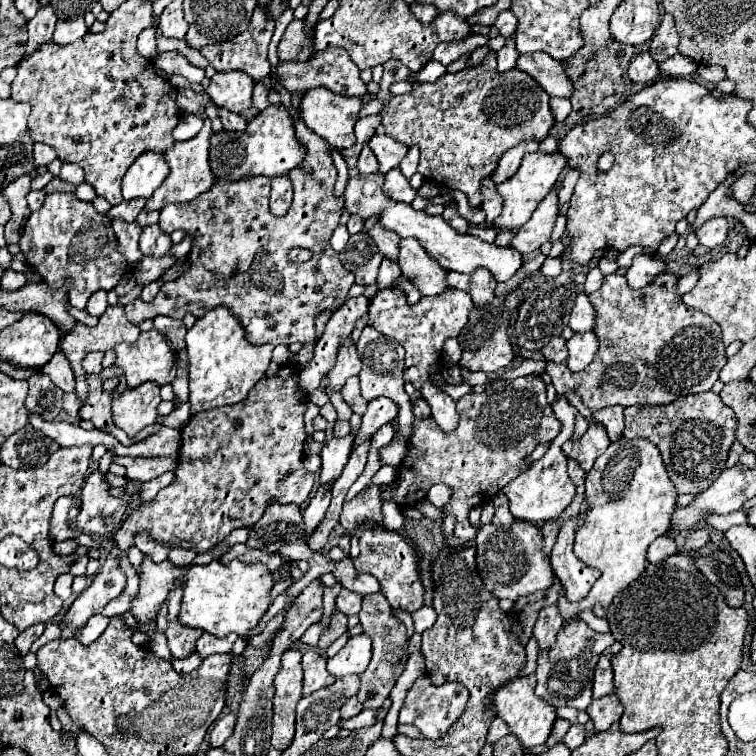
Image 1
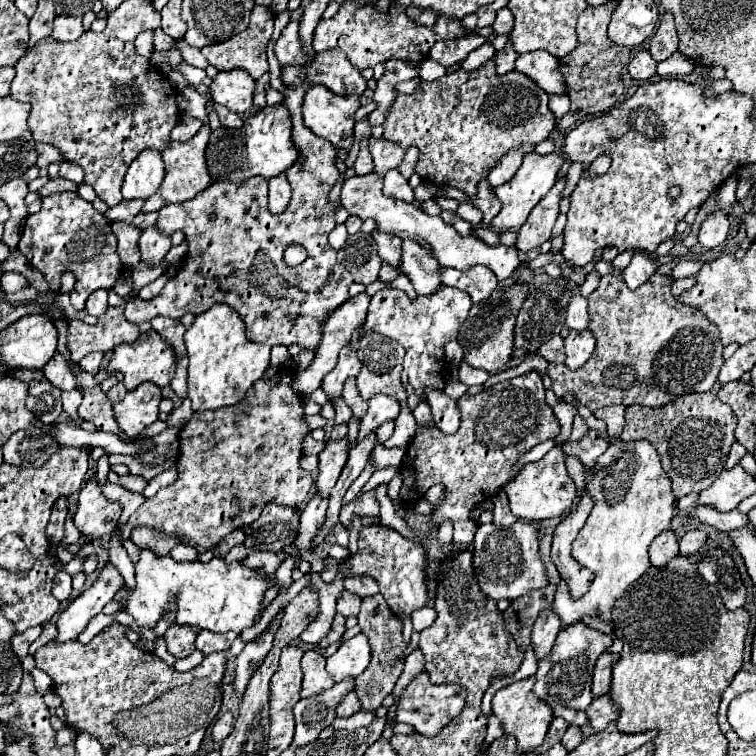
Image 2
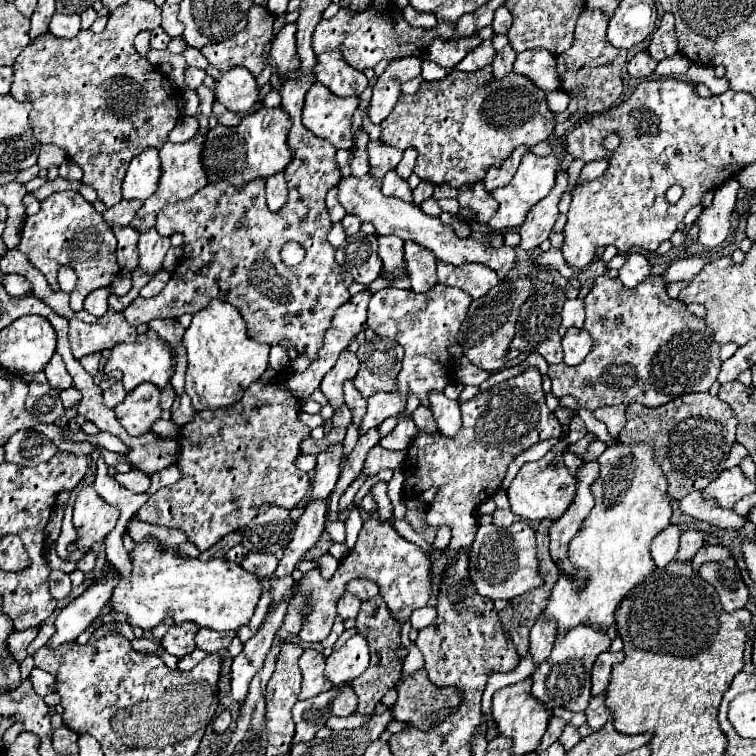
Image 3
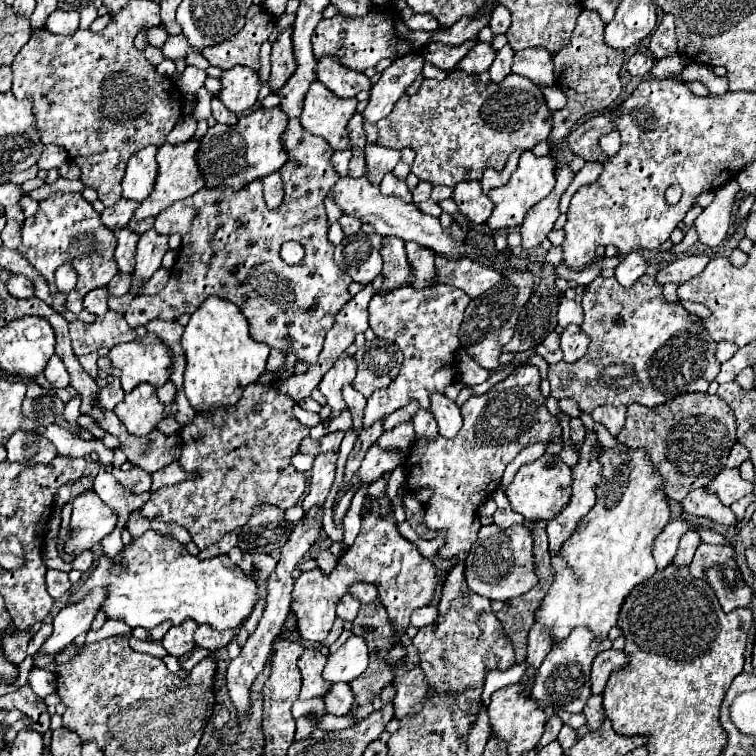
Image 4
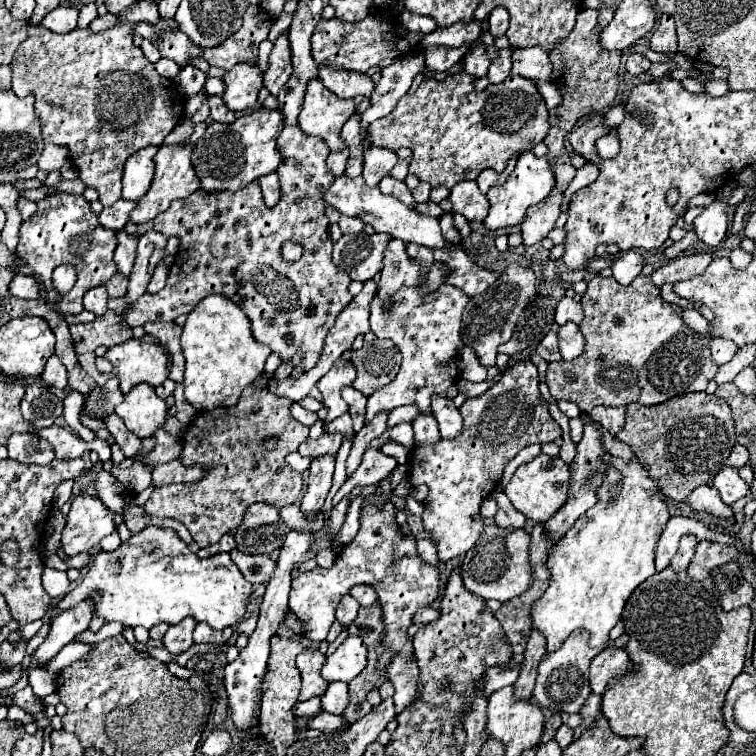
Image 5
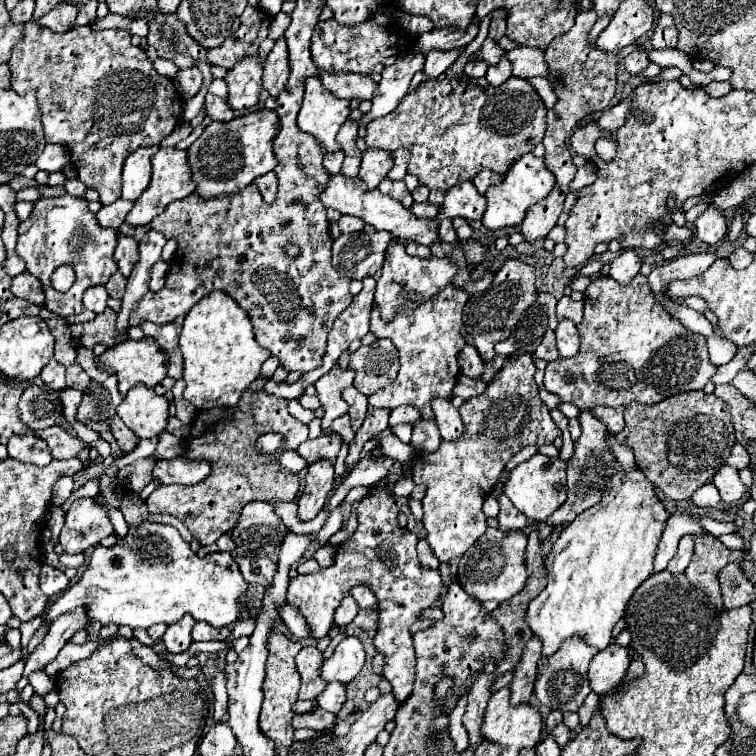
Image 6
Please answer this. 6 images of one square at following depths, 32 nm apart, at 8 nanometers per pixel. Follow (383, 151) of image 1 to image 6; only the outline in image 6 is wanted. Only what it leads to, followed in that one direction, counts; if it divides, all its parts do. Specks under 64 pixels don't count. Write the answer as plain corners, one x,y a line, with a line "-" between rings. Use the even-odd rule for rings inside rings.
366,150
362,154
362,164
360,164
360,172
358,178
364,180
364,184
368,188
378,188
380,180
386,178
386,174
392,168
392,158
388,152
382,150

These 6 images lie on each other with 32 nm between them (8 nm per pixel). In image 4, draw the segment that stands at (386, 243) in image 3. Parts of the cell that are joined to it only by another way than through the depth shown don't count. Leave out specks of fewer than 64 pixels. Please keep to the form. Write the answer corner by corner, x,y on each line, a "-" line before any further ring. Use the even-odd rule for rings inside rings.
388,236
382,246
382,258
384,258
384,268
382,268
382,292
392,292
404,284
412,286
414,272
412,264
408,264
406,252
404,252
404,242
400,238

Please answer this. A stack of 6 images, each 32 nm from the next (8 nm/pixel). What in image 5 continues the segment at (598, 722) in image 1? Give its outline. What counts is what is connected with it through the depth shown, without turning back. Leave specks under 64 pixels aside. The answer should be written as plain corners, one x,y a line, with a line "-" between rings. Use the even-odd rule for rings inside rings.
590,694
588,700
584,702
584,708
580,710
580,716
582,716
582,724
586,728
590,728
592,722
602,714
600,704
602,704
602,696
596,696
596,694

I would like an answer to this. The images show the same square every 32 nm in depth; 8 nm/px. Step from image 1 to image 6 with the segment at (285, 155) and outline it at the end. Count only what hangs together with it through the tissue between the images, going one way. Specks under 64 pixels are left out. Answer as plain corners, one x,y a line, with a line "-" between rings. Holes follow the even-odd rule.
266,108
238,116
230,122
208,124
200,138
188,148
188,166
192,172
192,182
196,184
194,194
200,196
200,200
234,194
252,184
254,178
270,172
276,166
272,142
278,130
278,114

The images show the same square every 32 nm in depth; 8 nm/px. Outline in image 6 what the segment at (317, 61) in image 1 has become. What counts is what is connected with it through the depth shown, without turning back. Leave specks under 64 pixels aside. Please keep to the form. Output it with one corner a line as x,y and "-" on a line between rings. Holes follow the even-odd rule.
328,74
320,76
322,84
340,100
372,100
378,84
362,74

